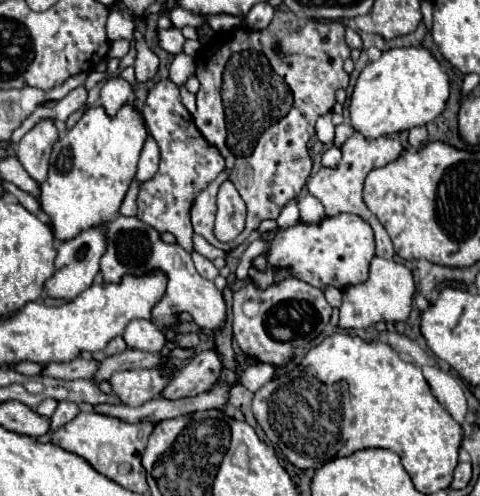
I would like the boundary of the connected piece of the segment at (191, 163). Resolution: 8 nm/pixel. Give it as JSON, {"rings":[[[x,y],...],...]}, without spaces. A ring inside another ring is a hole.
{"rings":[[[160,80],[150,90],[146,102],[142,104],[142,116],[150,136],[160,146],[160,168],[150,180],[140,186],[138,218],[158,232],[170,232],[176,242],[192,254],[198,274],[206,280],[214,280],[218,276],[218,268],[192,250],[194,230],[190,224],[190,208],[198,192],[202,192],[224,170],[224,158],[216,146],[204,140],[194,124],[194,118],[180,102],[178,86],[172,80]]]}

